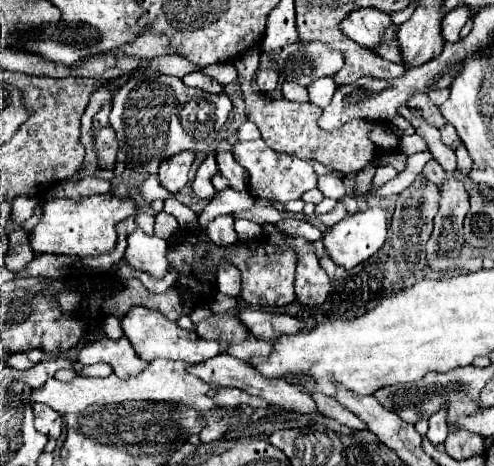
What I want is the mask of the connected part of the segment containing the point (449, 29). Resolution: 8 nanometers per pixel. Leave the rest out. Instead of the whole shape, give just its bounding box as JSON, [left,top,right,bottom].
[443,4,473,42]

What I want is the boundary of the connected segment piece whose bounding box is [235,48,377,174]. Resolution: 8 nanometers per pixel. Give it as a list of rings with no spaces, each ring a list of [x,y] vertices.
[[[253,48],[236,60],[235,66],[239,72],[239,82],[243,88],[243,96],[245,96],[245,114],[247,118],[259,128],[261,138],[269,144],[269,148],[273,148],[275,152],[285,152],[285,154],[295,154],[297,158],[305,158],[305,160],[317,160],[323,166],[327,166],[329,170],[335,172],[343,172],[343,174],[357,174],[361,172],[365,166],[369,166],[371,162],[375,162],[377,158],[377,146],[371,142],[371,132],[375,130],[375,122],[365,120],[365,118],[357,118],[351,120],[347,124],[343,124],[337,130],[325,132],[323,128],[319,128],[317,120],[321,118],[323,110],[317,108],[311,102],[291,102],[291,100],[269,100],[265,96],[261,96],[259,92],[251,90],[251,79],[253,79],[259,67],[260,53],[257,48]]]

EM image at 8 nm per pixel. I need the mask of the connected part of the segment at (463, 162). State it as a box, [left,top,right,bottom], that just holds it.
[455,144,473,174]

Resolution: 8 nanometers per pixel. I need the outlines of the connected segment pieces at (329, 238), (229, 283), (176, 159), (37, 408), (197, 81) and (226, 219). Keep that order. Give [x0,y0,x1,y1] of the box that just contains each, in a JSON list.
[[323,208,387,270],[217,266,241,296],[159,150,195,192],[33,402,61,438],[183,72,223,92],[207,216,237,246]]

